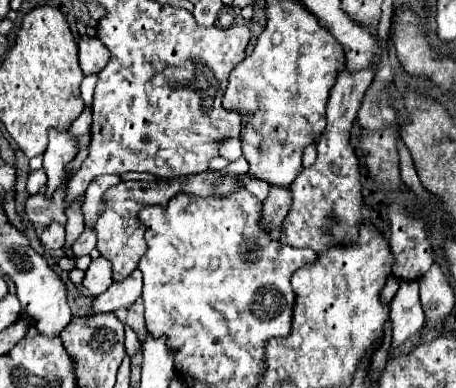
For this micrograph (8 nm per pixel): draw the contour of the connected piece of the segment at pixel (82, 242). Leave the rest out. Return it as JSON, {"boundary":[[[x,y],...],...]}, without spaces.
{"boundary":[[[84,229],[80,233],[80,237],[76,239],[76,243],[72,245],[72,251],[74,251],[76,257],[80,257],[80,255],[88,255],[94,247],[96,247],[96,231],[94,229]]]}

